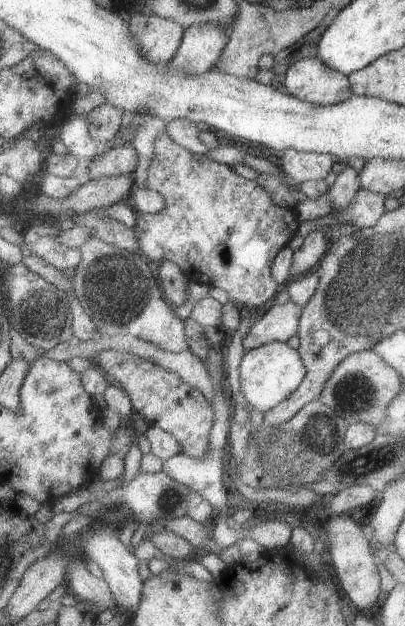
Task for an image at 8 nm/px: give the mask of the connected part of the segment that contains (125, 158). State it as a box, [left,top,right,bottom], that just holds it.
[87,144,139,180]

